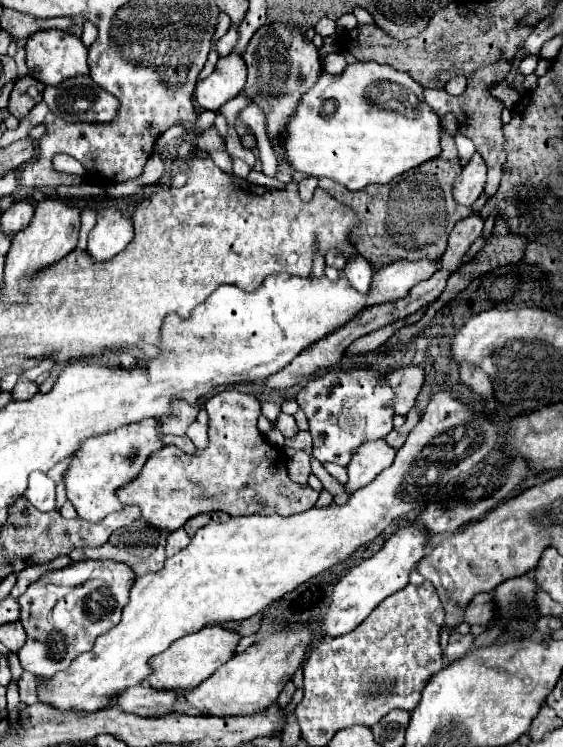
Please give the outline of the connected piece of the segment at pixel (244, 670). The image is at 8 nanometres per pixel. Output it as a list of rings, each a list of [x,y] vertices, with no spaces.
[[[280,629],[250,645],[246,651],[224,663],[210,679],[192,691],[186,691],[190,705],[206,709],[210,715],[246,715],[256,713],[272,705],[284,685],[292,679],[296,669],[302,665],[310,649],[310,629]]]

